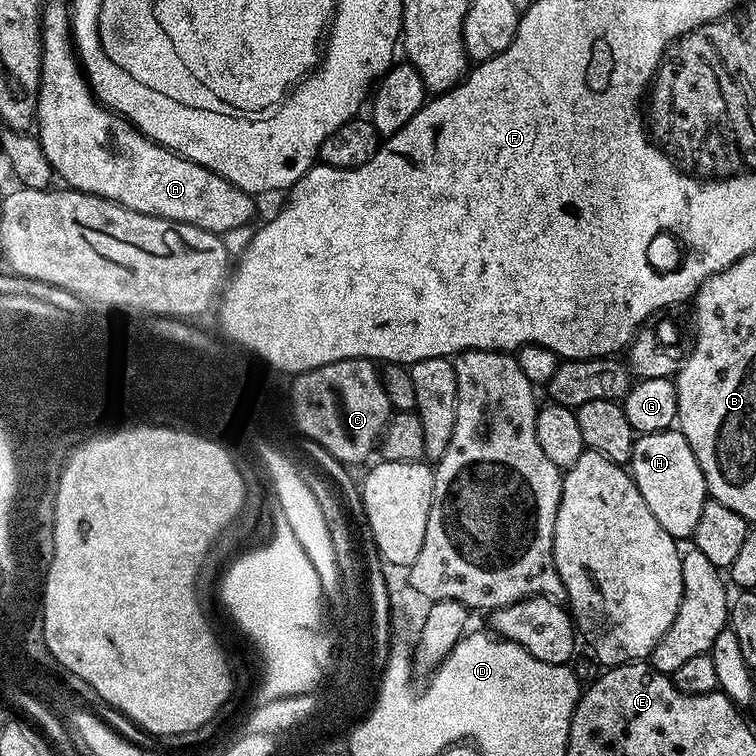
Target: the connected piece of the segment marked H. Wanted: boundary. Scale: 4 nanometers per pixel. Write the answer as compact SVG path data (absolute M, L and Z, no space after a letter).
M678 430L667 432L641 432L637 435L632 447L630 475L638 486L638 494L646 498L646 506L650 506L650 514L658 518L658 526L666 530L678 542L687 541L698 526L698 518L702 518L702 506L710 499L706 478L702 474L702 466L698 466L698 458L694 458L694 450L690 450L690 442Z

